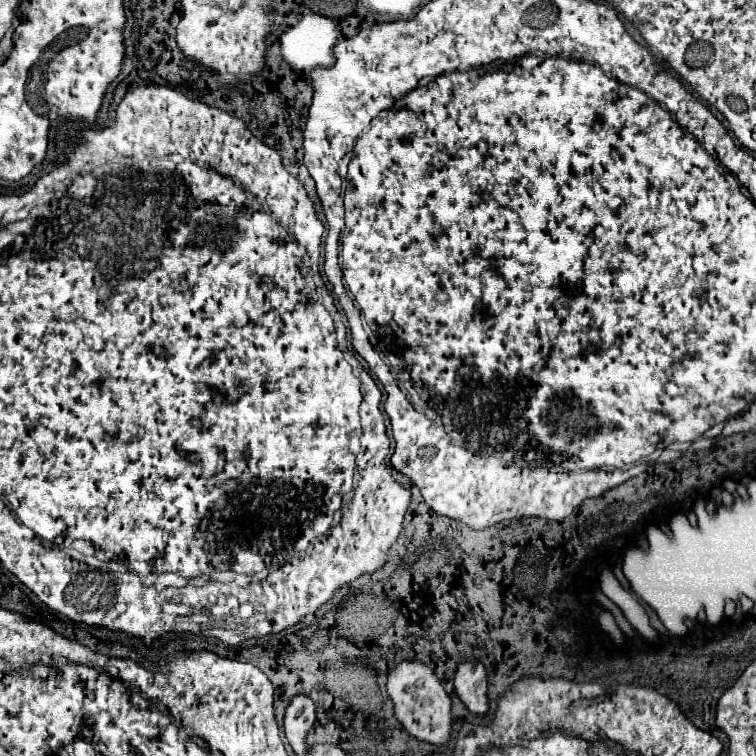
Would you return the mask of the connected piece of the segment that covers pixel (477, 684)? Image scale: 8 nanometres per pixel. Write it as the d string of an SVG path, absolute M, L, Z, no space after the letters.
M475 661L461 663L455 673L455 691L471 713L481 717L487 715L489 699L487 699L487 673L483 663Z

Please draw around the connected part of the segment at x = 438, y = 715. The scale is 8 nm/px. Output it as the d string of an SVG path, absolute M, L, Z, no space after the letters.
M403 661L395 669L387 673L387 691L395 703L395 717L403 723L403 727L417 737L419 741L431 743L435 747L447 747L453 727L451 715L451 697L445 693L441 681L423 663Z

